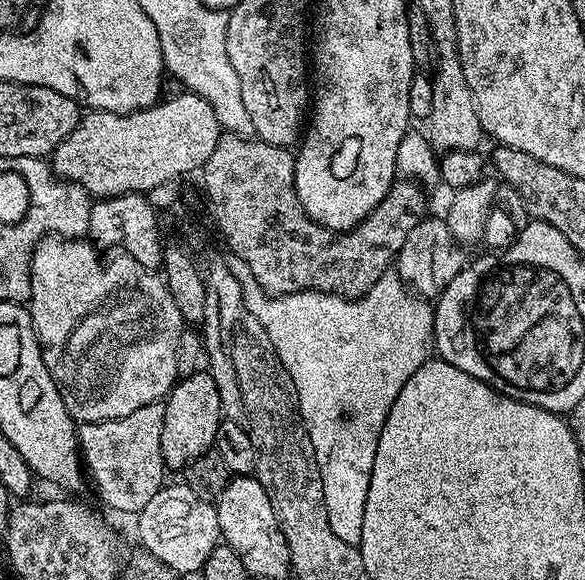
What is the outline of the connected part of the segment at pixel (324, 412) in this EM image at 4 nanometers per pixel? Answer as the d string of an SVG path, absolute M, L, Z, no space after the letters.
M227 256L226 262L234 281L242 285L244 300L254 317L266 329L274 349L292 378L296 399L300 403L300 419L314 445L330 529L346 545L359 547L362 541L362 513L366 513L366 493L370 489L370 473L374 469L374 453L382 425L394 405L394 397L418 373L418 369L434 351L434 307L429 300L409 291L395 270L388 270L374 284L369 294L359 299L343 299L326 291L299 291L293 295L269 295L254 281L250 265L242 257Z

